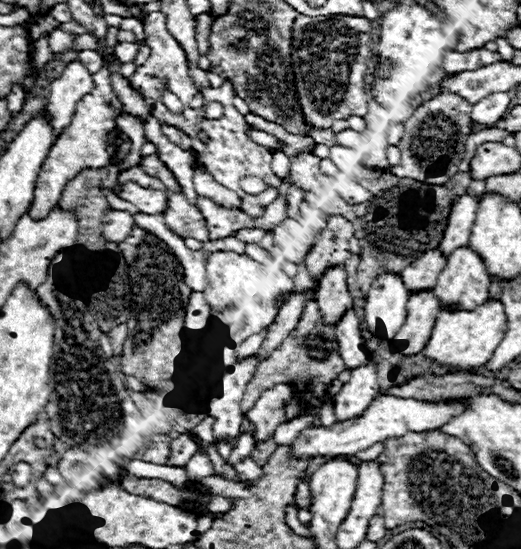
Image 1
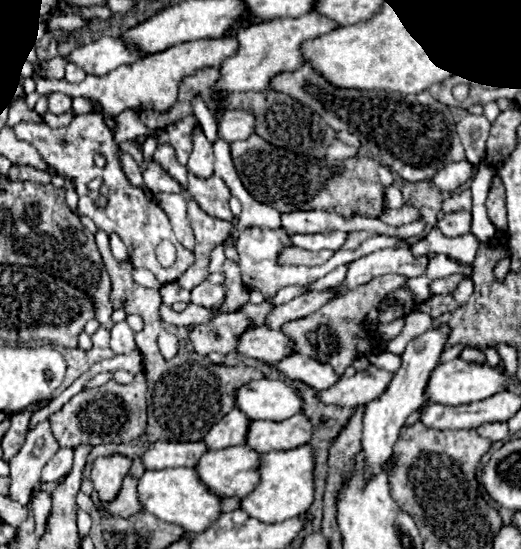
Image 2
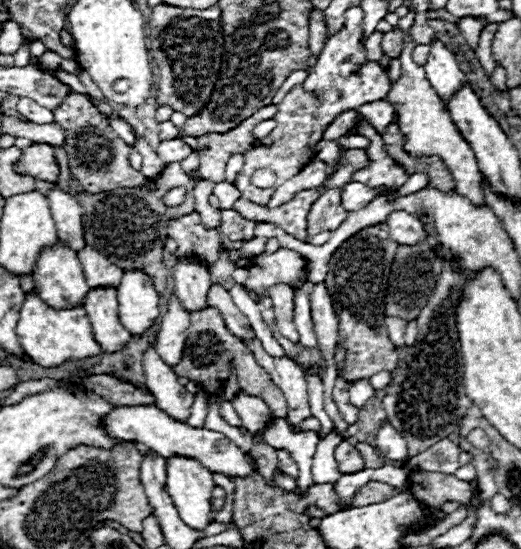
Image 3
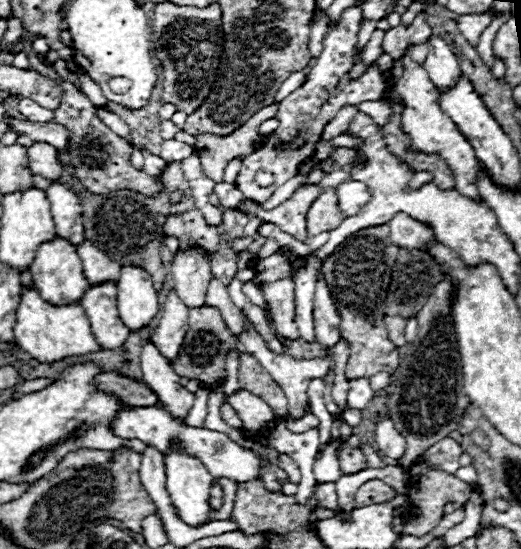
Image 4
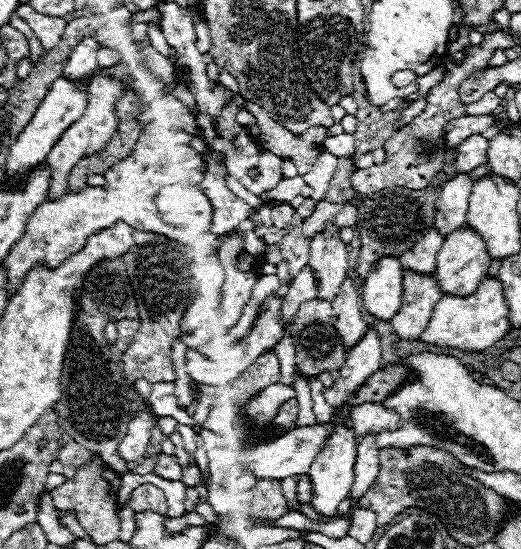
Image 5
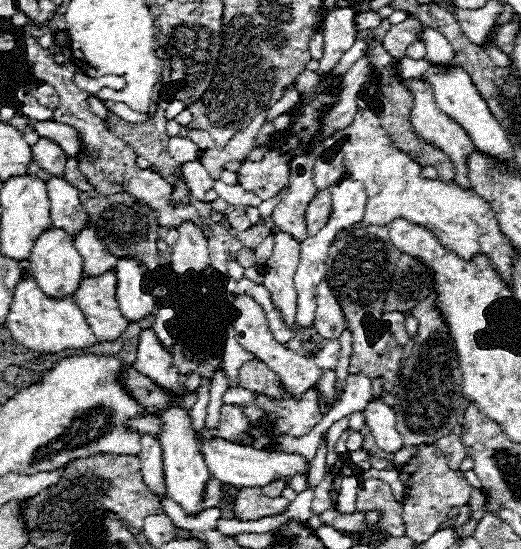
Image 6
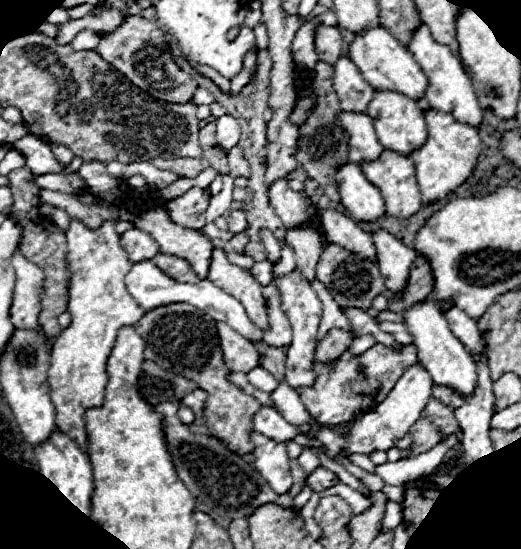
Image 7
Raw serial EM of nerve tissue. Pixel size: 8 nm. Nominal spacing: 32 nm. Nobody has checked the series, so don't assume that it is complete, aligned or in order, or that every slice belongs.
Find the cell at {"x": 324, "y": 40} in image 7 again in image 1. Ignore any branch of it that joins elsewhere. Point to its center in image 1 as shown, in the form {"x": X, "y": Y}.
{"x": 491, "y": 158}

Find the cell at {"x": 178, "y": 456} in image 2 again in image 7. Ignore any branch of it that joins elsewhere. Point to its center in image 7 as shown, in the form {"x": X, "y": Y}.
{"x": 356, "y": 94}

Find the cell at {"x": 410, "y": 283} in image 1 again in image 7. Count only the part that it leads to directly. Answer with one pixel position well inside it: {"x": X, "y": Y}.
{"x": 364, "y": 144}

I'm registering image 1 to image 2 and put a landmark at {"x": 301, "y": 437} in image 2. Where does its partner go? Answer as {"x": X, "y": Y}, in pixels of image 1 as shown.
{"x": 417, "y": 340}

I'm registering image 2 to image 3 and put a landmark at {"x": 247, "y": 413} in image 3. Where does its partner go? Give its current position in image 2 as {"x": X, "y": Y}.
{"x": 393, "y": 313}

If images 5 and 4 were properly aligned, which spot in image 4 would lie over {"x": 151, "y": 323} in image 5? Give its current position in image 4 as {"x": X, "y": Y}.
{"x": 371, "y": 317}

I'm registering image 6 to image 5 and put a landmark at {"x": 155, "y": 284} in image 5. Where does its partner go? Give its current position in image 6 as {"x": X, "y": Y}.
{"x": 367, "y": 279}

